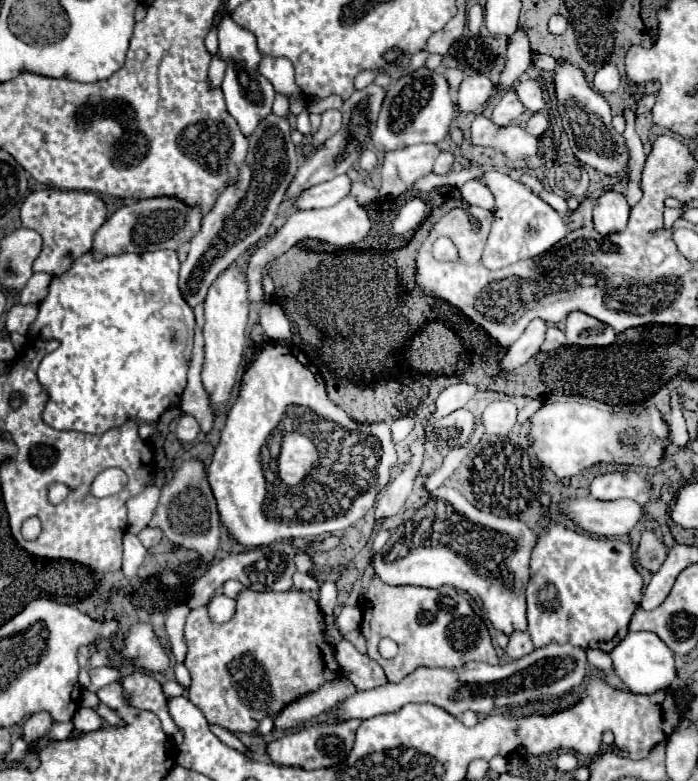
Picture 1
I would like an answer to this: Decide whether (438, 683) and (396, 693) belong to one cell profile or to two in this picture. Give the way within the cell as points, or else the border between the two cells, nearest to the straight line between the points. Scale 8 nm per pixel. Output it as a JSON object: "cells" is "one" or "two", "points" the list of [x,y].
{"cells":"one","points":[[417,688]]}

